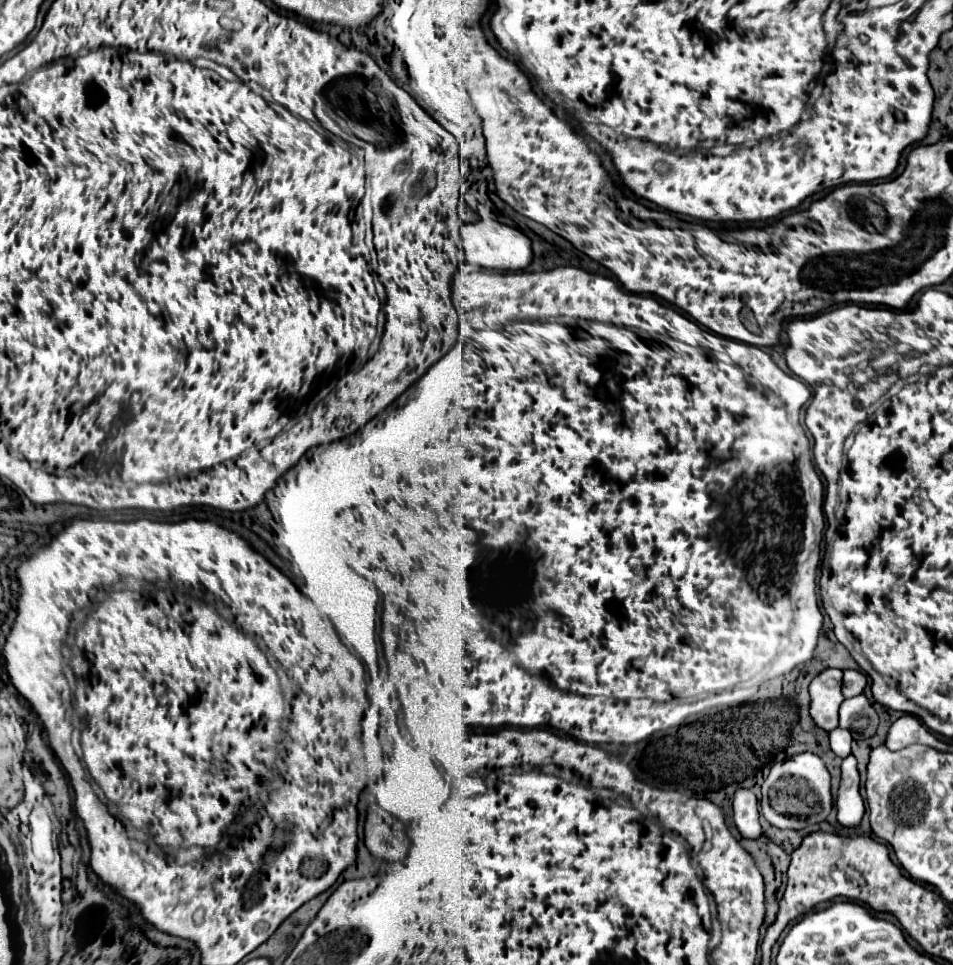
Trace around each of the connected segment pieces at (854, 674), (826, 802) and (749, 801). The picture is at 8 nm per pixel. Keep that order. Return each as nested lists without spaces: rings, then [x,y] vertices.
[[[844,671],[844,681],[842,681],[844,697],[856,697],[864,691],[864,687],[866,687],[866,677],[860,671]]]
[[[798,753],[784,763],[776,763],[766,781],[762,783],[760,807],[766,821],[778,829],[804,829],[806,825],[816,825],[826,821],[828,813],[832,811],[832,791],[830,791],[830,773],[824,767],[824,761],[814,753]]]
[[[738,789],[734,793],[732,811],[734,811],[734,825],[738,827],[742,837],[758,839],[762,835],[762,827],[758,821],[758,817],[760,817],[758,801],[750,789]]]

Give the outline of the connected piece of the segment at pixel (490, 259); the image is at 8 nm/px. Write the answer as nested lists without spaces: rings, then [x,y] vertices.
[[[478,221],[472,225],[462,225],[460,227],[460,255],[462,261],[468,265],[476,265],[476,267],[486,267],[486,269],[496,269],[496,271],[522,271],[530,265],[532,261],[532,247],[530,247],[530,239],[508,225],[502,225],[498,221]]]

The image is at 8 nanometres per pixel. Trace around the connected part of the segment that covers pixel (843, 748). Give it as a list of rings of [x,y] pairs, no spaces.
[[[840,727],[832,729],[828,733],[830,737],[830,749],[838,755],[838,757],[844,757],[844,755],[850,755],[850,745],[852,745],[852,735],[850,731],[844,731]]]

